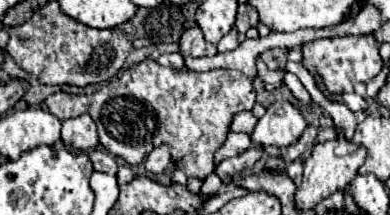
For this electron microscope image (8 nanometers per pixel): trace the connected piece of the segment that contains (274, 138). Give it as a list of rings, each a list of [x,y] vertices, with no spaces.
[[[280,100],[268,106],[266,114],[258,120],[252,132],[252,144],[288,148],[298,142],[304,130],[306,130],[306,120],[300,114],[300,110],[290,102]]]

